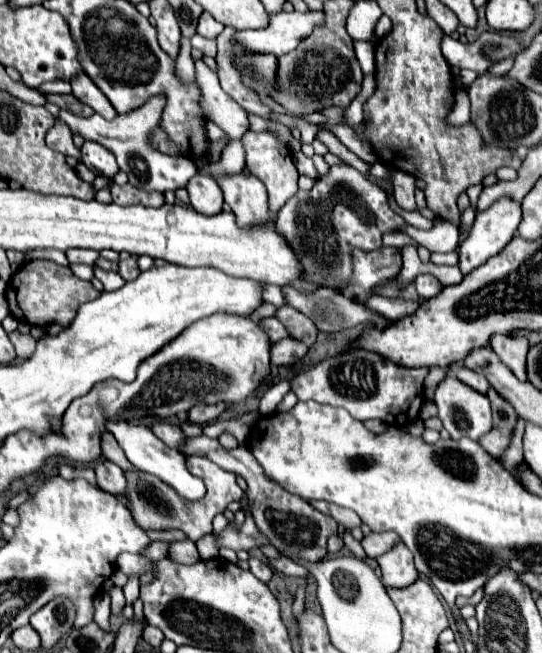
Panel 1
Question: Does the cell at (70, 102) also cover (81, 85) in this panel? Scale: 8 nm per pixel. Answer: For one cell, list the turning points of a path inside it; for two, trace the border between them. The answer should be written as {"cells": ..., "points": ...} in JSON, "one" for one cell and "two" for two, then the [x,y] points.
{"cells":"two","points":[[71,94],[75,95],[80,101],[82,101],[82,103],[88,104],[90,107],[92,107],[92,109],[95,112]]}

